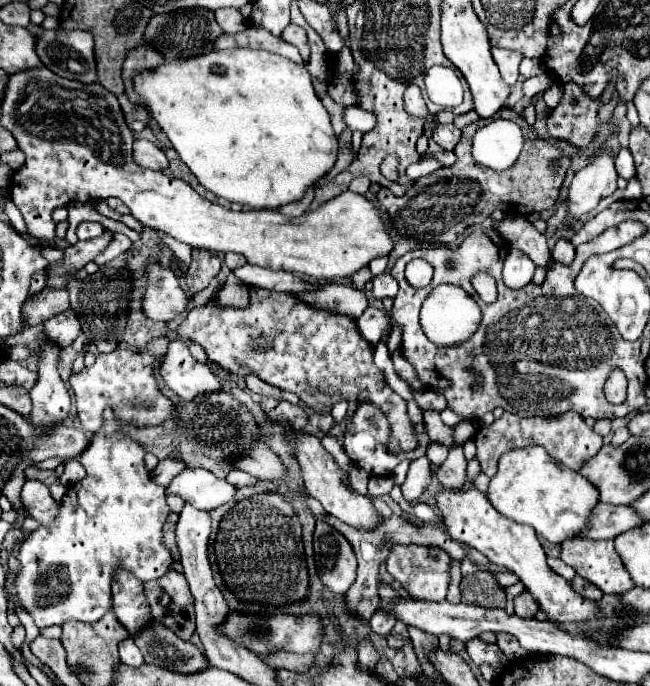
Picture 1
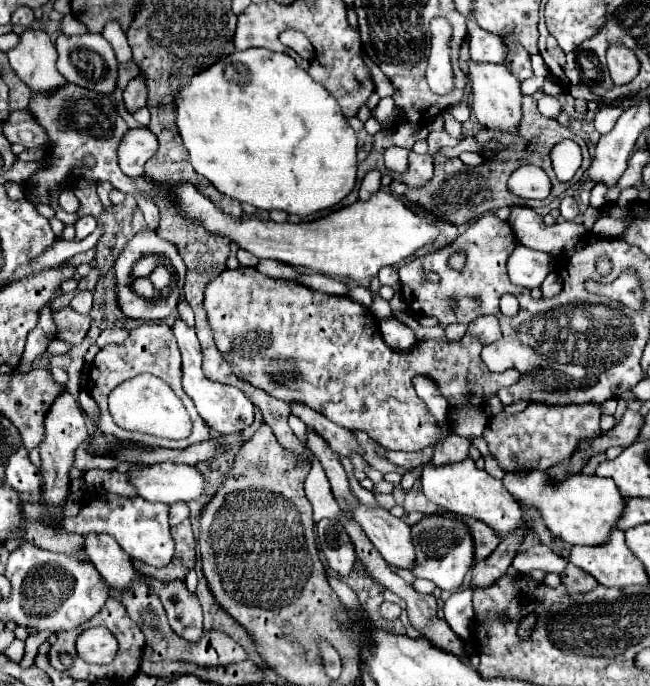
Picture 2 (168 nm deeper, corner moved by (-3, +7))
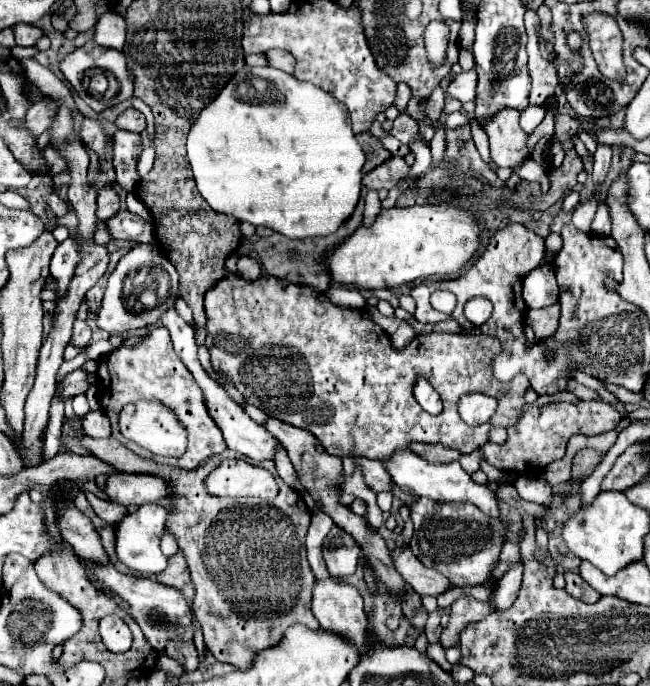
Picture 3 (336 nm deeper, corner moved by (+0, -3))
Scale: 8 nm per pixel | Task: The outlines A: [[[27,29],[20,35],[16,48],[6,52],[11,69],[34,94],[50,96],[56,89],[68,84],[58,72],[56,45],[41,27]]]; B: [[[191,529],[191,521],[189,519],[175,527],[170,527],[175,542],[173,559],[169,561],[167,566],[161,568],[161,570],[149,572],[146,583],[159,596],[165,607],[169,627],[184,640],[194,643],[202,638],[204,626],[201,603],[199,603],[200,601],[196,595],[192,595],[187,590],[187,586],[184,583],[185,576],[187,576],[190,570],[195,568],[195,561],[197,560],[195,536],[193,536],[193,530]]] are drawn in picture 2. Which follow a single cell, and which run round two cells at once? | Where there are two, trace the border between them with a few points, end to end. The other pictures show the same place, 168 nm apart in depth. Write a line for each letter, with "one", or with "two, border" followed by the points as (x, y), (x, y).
A: one
B: two, border (149, 577), (155, 577), (163, 582), (174, 579), (179, 579), (183, 582)

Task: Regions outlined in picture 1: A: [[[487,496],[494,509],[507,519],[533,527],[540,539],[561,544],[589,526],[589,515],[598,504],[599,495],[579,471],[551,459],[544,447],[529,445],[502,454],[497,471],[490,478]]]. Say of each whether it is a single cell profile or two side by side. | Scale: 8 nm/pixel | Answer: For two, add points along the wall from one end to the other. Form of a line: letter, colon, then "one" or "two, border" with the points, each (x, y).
A: one

